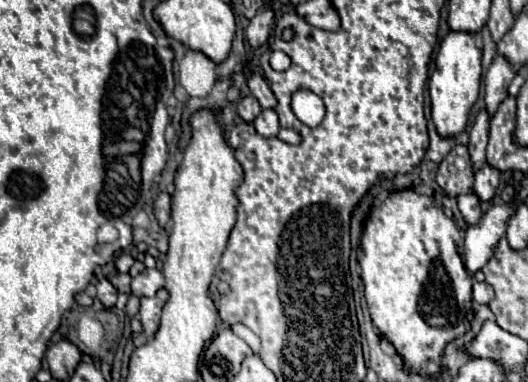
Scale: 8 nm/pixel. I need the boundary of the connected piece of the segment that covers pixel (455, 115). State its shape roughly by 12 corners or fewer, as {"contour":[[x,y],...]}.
{"contour":[[450,30],[430,76],[432,120],[456,136],[480,92],[482,50]]}

